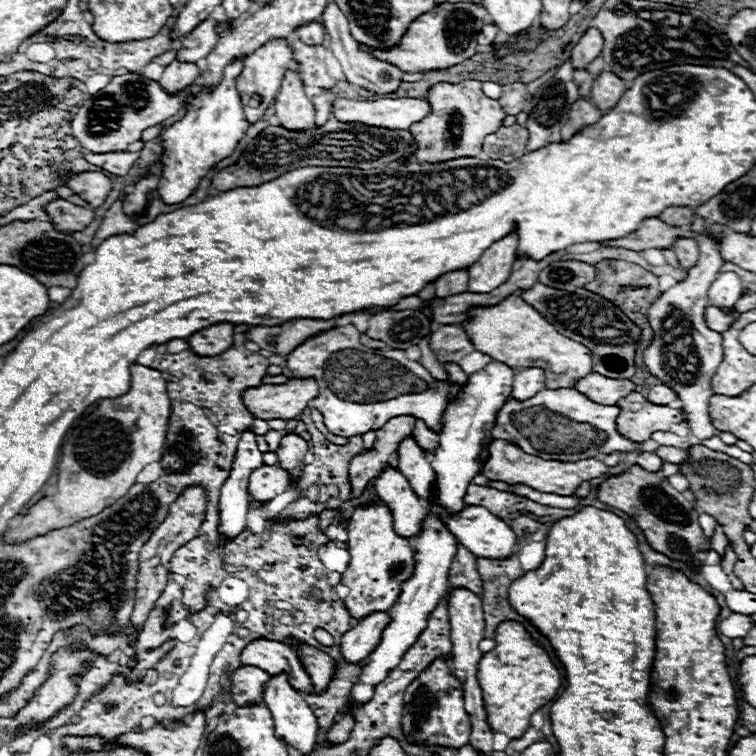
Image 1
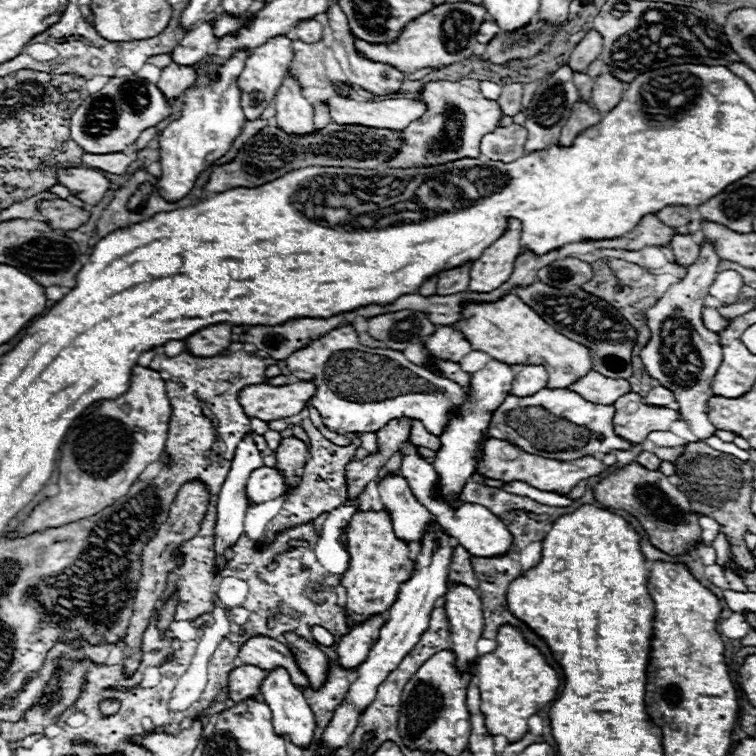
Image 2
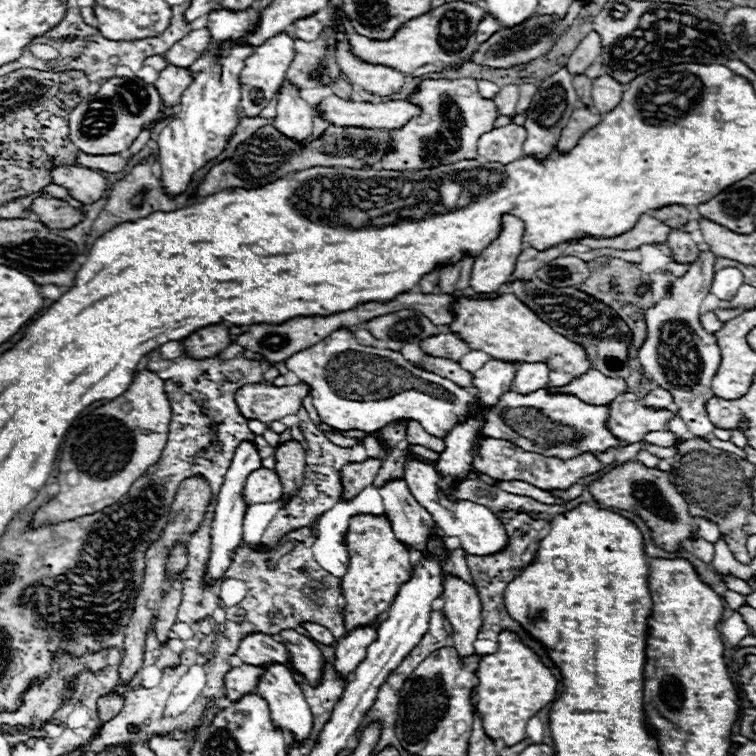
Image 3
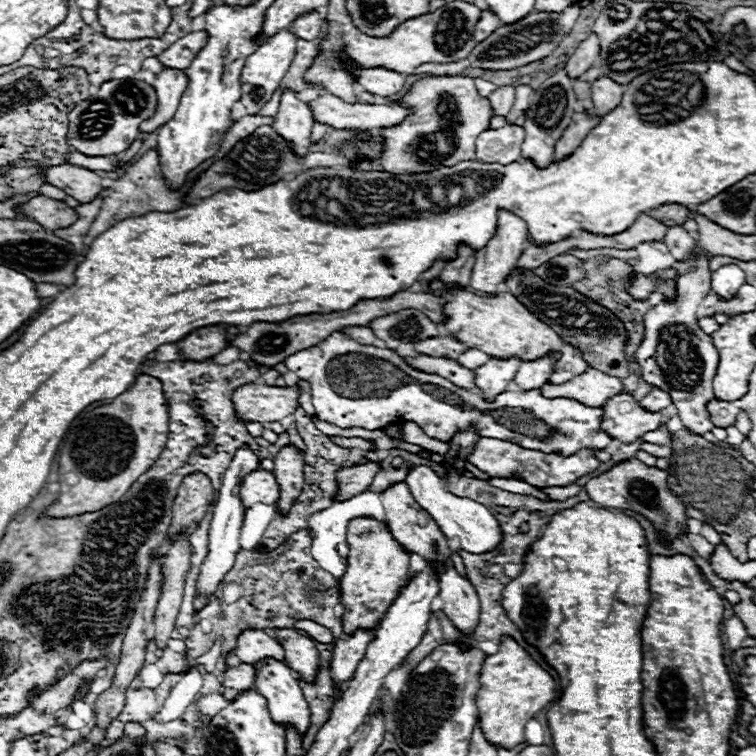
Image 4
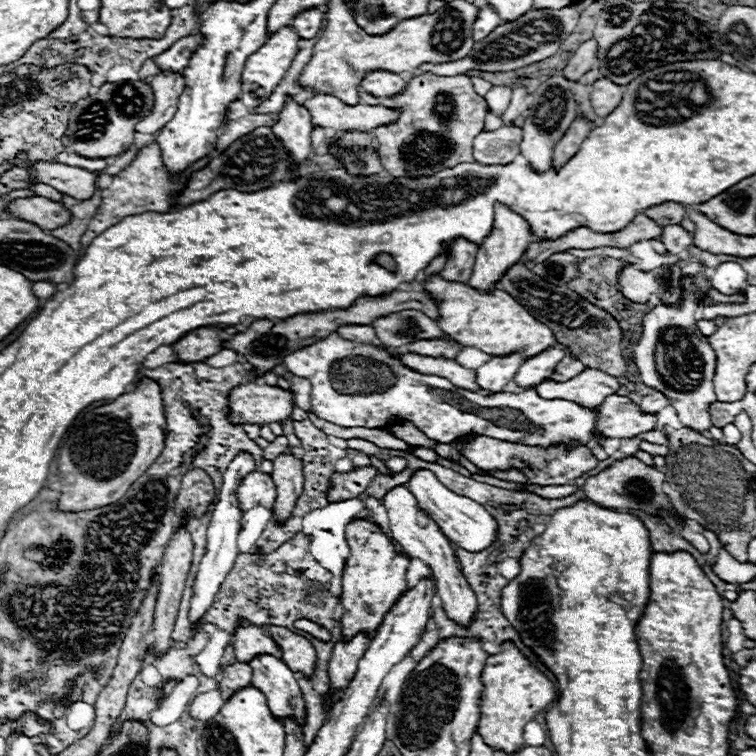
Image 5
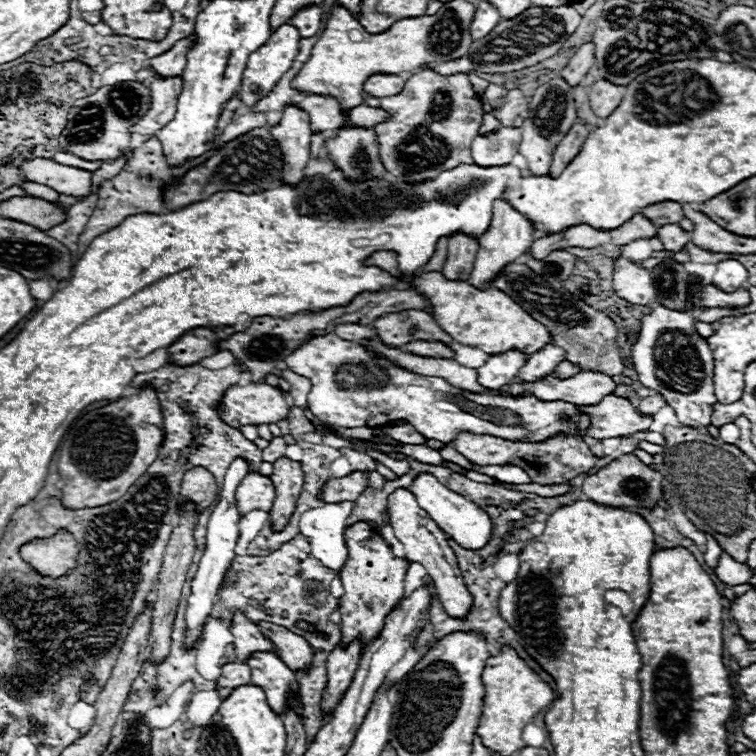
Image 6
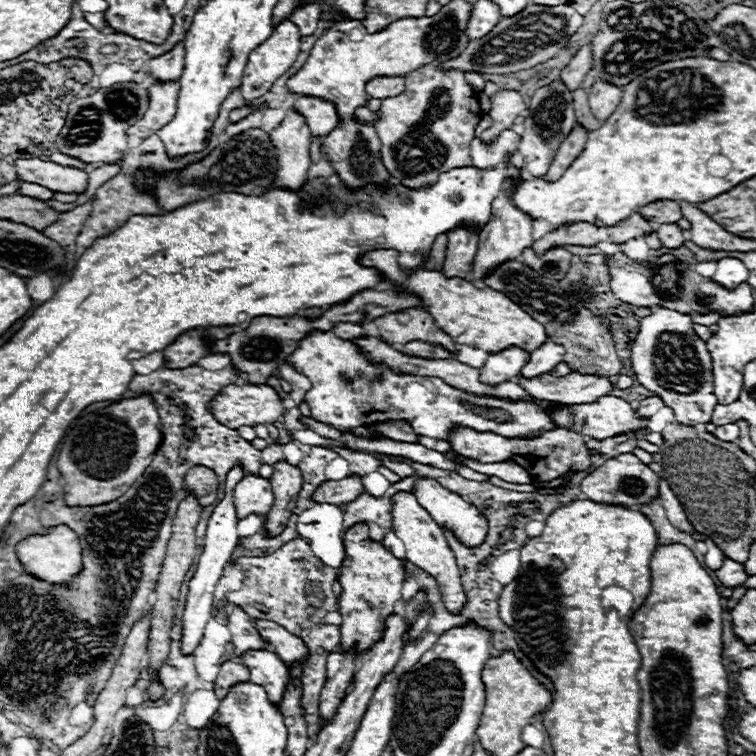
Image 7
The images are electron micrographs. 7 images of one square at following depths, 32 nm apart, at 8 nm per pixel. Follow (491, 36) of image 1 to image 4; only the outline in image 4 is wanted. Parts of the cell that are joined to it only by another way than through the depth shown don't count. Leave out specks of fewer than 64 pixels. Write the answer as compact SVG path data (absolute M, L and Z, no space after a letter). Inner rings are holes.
M484 10L482 12L482 18L478 20L478 26L476 26L476 30L474 30L474 38L476 38L476 42L482 42L482 40L486 40L496 28L500 28L502 26L502 22L496 18L496 14L492 14L490 10Z

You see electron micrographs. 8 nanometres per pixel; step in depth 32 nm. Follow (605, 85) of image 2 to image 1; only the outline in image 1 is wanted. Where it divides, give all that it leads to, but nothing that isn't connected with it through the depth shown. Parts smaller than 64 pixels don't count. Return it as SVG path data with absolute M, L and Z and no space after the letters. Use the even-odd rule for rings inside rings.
M602 72L594 80L590 100L596 106L602 106L602 110L610 110L614 104L618 104L620 96L626 90L628 90L628 86L622 78L618 78L614 72Z

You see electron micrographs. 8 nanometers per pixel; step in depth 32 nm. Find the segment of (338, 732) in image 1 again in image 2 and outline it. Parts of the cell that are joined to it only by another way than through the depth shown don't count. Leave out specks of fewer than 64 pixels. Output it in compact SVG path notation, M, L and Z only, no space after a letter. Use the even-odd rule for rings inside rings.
M432 520L428 528L430 530L426 530L426 534L422 536L422 542L420 542L420 556L416 558L414 574L412 574L410 582L402 584L402 590L400 590L394 606L386 612L388 622L380 630L380 640L378 640L378 644L372 646L366 662L362 662L358 666L358 678L356 678L356 682L350 684L346 702L342 706L338 706L330 726L326 728L326 732L322 736L322 750L334 750L338 746L348 744L348 740L358 724L358 712L364 710L374 700L376 688L386 680L386 676L392 670L398 668L398 664L414 648L414 644L418 644L422 632L428 628L428 620L430 620L430 612L434 610L434 602L446 594L448 566L452 562L454 548L450 546L450 536L442 530L442 526L438 522Z

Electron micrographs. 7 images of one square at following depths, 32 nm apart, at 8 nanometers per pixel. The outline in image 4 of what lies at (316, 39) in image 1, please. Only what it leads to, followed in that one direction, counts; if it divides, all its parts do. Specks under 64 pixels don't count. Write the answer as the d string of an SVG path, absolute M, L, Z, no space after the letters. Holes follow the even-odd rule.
M318 12L314 14L304 14L302 18L296 18L292 22L292 32L302 38L302 40L314 40L320 36L322 30L322 20L318 16Z

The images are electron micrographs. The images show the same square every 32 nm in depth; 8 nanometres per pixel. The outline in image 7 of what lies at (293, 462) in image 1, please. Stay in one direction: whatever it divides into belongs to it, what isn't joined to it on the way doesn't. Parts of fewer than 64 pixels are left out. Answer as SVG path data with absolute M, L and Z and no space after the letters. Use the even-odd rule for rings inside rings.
M280 460L274 464L274 474L270 482L274 486L274 504L268 512L266 528L270 534L280 534L286 528L286 522L296 506L296 498L302 488L302 472L298 466Z

